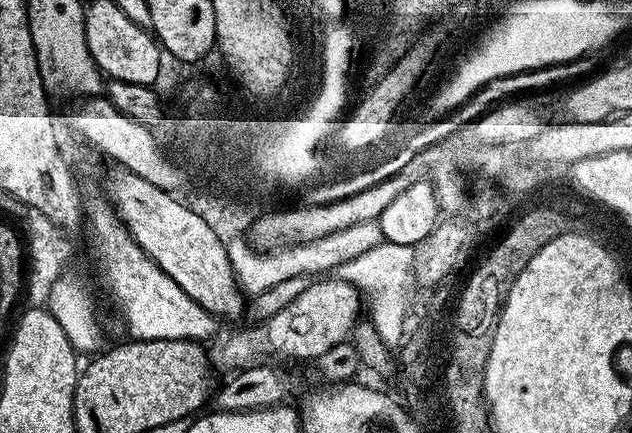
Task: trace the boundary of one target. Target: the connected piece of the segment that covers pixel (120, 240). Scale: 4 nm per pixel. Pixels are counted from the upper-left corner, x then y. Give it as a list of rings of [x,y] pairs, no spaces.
[[[111,206],[87,212],[86,227],[92,230],[96,263],[108,282],[108,291],[128,326],[132,339],[194,339],[208,341],[216,331],[217,316],[188,296],[134,241],[120,216]]]

